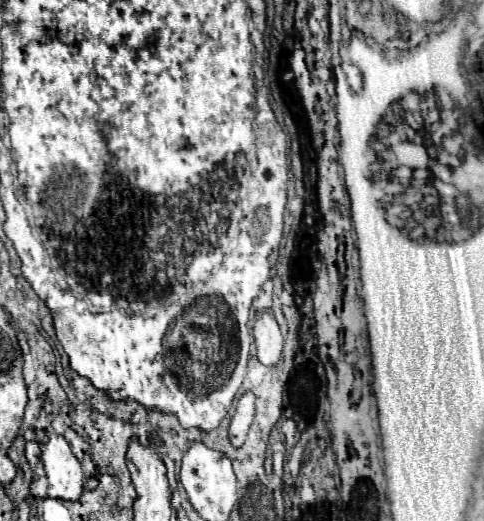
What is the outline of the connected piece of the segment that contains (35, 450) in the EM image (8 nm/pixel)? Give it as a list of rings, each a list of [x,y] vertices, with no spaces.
[[[27,441],[25,453],[27,453],[27,461],[29,461],[31,469],[35,471],[35,475],[37,475],[37,477],[43,477],[45,471],[43,471],[43,463],[41,463],[41,449],[39,449],[39,443],[37,443],[37,441]]]

